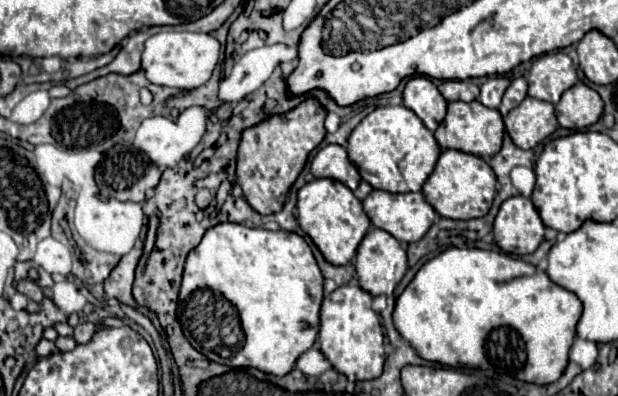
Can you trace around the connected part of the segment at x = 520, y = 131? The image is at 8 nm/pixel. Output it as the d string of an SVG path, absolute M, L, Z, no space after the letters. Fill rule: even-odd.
M530 96L504 118L504 124L512 142L524 150L538 146L558 128L554 106Z

